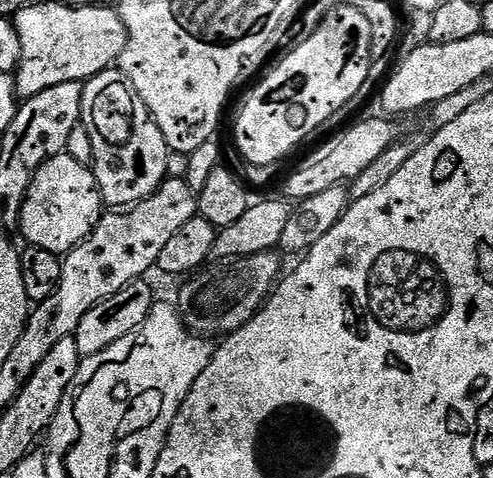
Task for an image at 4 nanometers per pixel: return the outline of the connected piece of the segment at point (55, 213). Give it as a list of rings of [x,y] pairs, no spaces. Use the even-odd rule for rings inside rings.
[[[60,154],[46,160],[37,170],[23,200],[18,231],[23,232],[30,246],[66,254],[91,235],[104,208],[94,171],[88,165],[77,162],[77,158]]]

